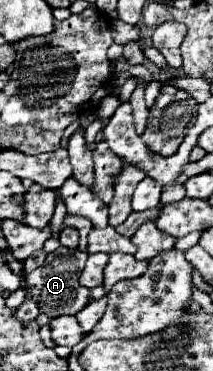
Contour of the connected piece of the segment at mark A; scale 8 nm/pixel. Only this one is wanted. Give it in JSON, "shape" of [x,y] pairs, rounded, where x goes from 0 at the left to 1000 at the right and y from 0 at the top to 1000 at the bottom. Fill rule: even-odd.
{"shape":[[[272,666],[263,677],[216,687],[216,704],[207,704],[197,720],[178,720],[169,730],[113,741],[122,784],[178,817],[188,844],[216,844],[225,854],[347,849],[347,844],[366,844],[366,833],[385,833],[385,822],[413,822],[423,779],[404,779],[404,774],[385,774],[366,763],[366,747],[376,747],[376,736],[394,725],[404,693],[413,687],[394,677],[376,677],[376,671]]]}

